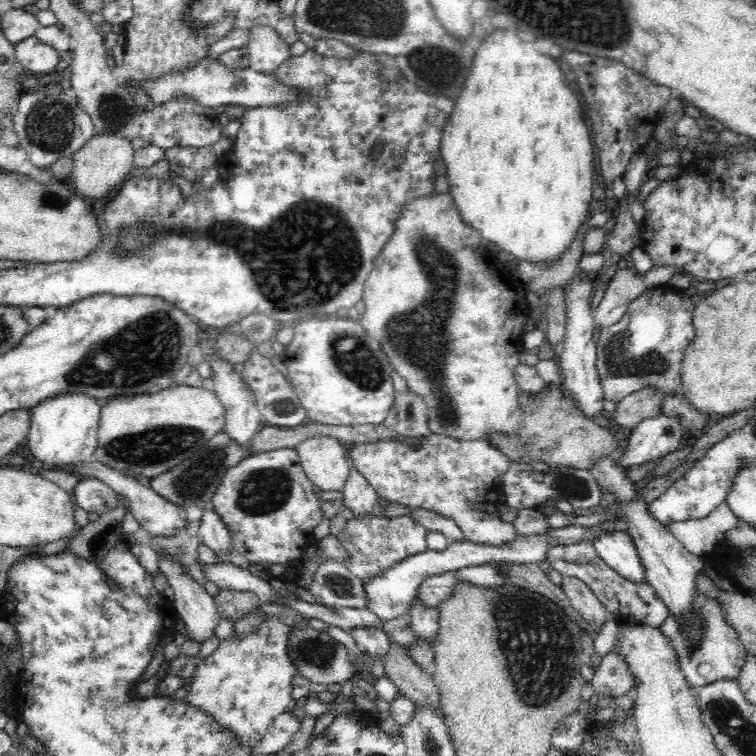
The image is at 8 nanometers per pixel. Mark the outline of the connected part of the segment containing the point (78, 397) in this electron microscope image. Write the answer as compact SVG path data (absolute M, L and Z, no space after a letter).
M62 393L38 403L31 414L26 447L32 458L43 464L43 468L66 469L76 463L95 459L101 417L101 406L96 399L82 393Z

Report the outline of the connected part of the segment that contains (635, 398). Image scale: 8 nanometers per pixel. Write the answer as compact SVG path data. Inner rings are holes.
M646 387L619 400L613 417L616 424L632 432L643 420L662 415L662 403L656 389Z

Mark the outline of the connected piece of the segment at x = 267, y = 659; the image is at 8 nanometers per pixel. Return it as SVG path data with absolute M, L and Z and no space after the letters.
M270 619L256 634L243 639L228 637L220 641L213 654L197 664L182 701L210 715L222 731L226 729L234 733L242 747L250 750L256 748L273 720L293 706L290 682L297 672L288 657L286 645L292 630L279 620Z

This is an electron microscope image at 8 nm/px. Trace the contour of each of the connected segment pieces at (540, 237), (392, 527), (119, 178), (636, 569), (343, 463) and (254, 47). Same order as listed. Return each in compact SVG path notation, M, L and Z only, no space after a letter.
M496 30L490 34L483 43L476 44L474 66L470 78L455 101L454 110L448 122L444 125L441 139L440 157L446 167L448 179L448 193L453 198L456 210L460 213L462 223L472 227L482 239L500 246L512 256L516 262L529 262L534 264L549 265L560 259L574 240L578 230L590 216L590 202L592 202L592 188L594 188L594 166L592 165L594 150L588 128L582 116L582 105L579 95L570 87L561 72L559 62L552 60L546 54L536 52L532 42L520 42L516 32L512 30Z
M410 515L396 518L368 516L364 520L347 520L346 527L337 539L350 556L345 562L347 567L356 578L366 581L388 568L393 568L398 562L427 551L428 532L416 519Z
M94 136L82 150L73 155L74 166L66 183L75 192L82 194L91 201L107 200L116 192L116 186L122 186L134 167L135 151L131 142L116 136Z
M612 532L597 537L593 546L604 564L634 584L649 583L634 540L627 532Z
M310 437L293 448L298 453L304 475L312 481L313 489L322 492L343 492L348 480L350 462L344 446L334 437Z
M254 26L248 32L249 68L272 76L287 59L290 59L289 45L268 26Z

